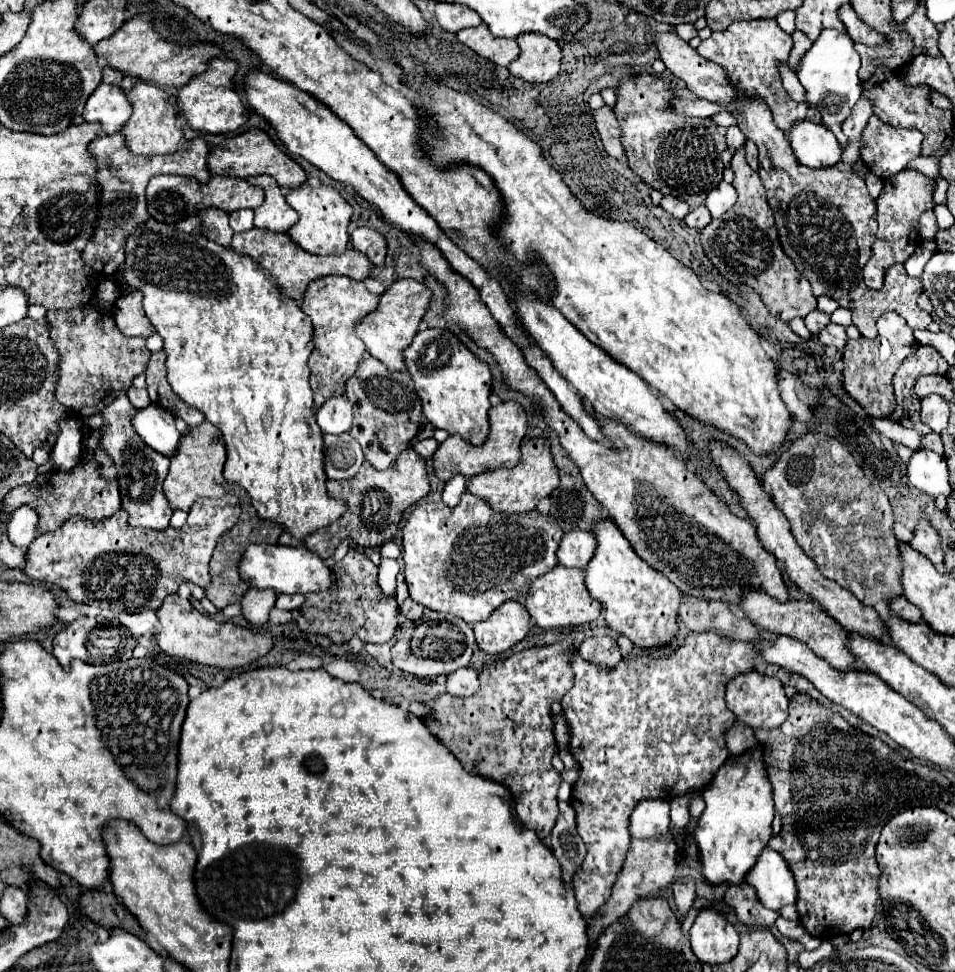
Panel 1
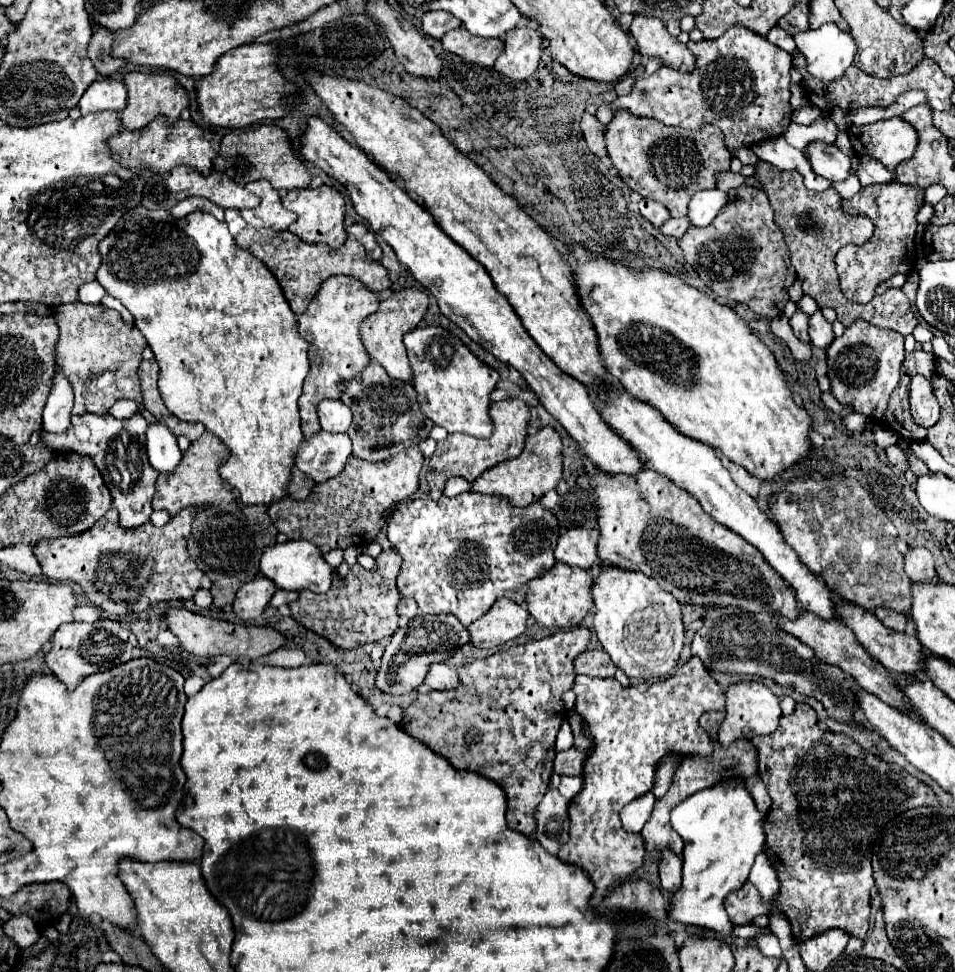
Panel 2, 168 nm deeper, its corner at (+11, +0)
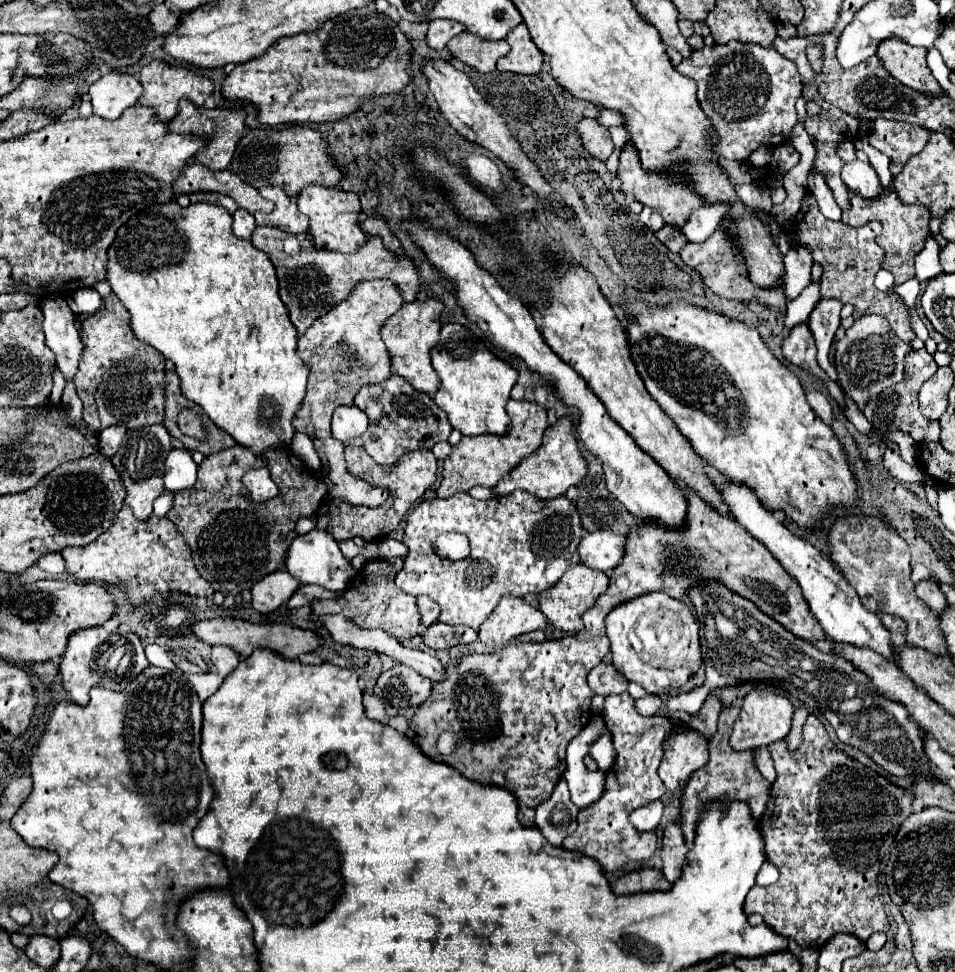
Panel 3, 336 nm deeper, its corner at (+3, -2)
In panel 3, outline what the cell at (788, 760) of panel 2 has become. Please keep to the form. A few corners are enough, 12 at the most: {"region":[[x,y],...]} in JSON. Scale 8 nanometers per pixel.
{"region":[[813,714],[769,748],[759,818],[777,884],[751,888],[801,948],[887,932],[881,860],[913,794]]}

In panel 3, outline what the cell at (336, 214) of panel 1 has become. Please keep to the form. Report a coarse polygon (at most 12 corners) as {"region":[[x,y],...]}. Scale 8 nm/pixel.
{"region":[[303,188],[315,248],[357,252],[367,242],[355,192]]}

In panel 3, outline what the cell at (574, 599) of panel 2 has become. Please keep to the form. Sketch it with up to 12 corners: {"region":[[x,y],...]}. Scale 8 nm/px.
{"region":[[585,564],[567,568],[539,596],[539,610],[565,632],[607,590],[609,576]]}

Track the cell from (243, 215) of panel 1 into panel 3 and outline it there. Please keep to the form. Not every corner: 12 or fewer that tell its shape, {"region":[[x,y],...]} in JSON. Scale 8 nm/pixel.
{"region":[[239,208],[233,214],[233,230],[239,238],[251,238],[255,218]]}

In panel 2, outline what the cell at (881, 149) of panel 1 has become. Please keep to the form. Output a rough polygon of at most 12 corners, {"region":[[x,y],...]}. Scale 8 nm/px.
{"region":[[901,118],[847,128],[855,156],[887,170],[911,158],[917,132]]}

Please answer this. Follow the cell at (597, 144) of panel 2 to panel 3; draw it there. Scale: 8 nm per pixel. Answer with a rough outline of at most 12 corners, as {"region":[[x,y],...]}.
{"region":[[583,118],[575,126],[583,148],[595,160],[613,152],[609,130]]}

